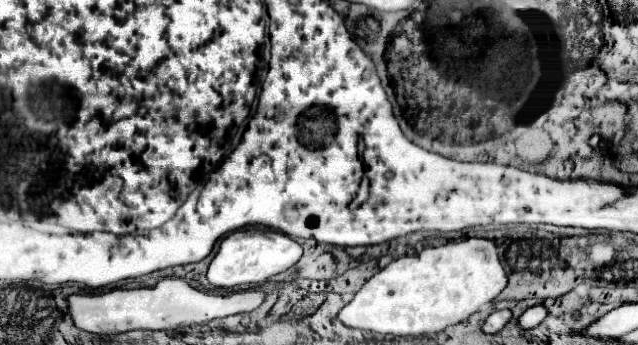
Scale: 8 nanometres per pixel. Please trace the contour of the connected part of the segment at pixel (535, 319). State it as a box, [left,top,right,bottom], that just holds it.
[518,306,548,328]

